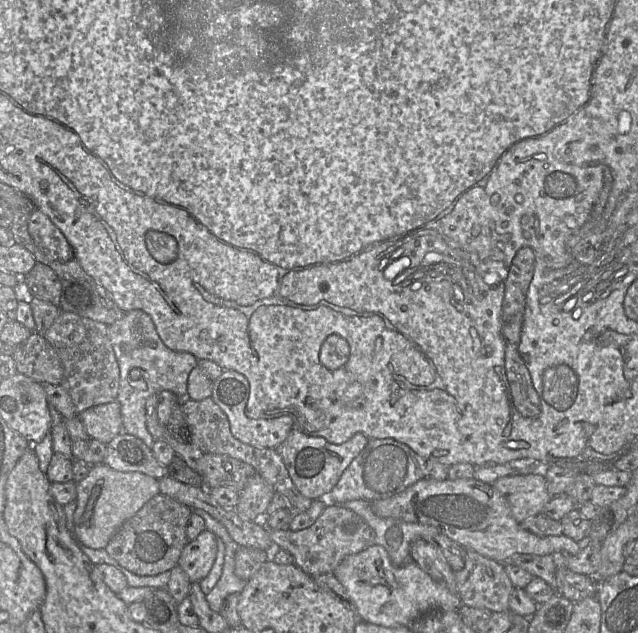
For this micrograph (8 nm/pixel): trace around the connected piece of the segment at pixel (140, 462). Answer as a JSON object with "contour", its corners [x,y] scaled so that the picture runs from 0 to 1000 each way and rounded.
{"contour":[[[190,682],[168,703],[163,733],[187,746],[219,746],[251,758],[263,752],[262,736],[252,735],[240,712],[221,694]]]}

